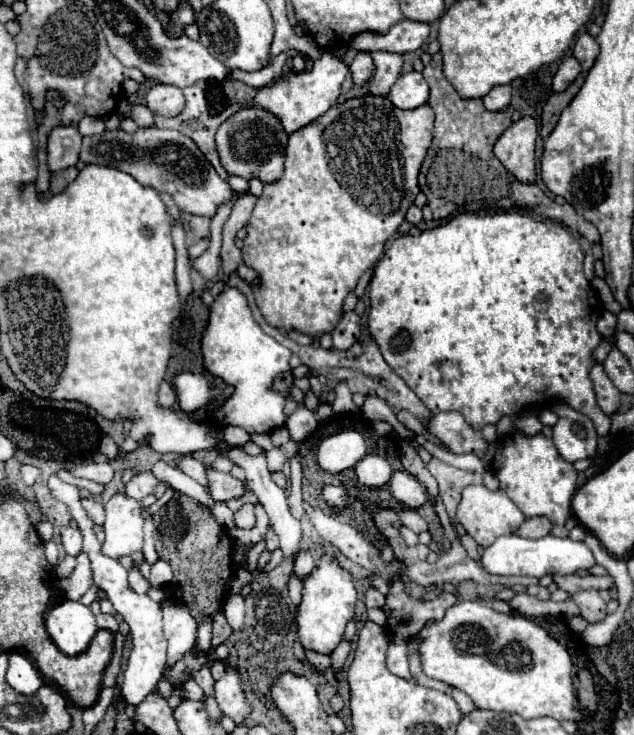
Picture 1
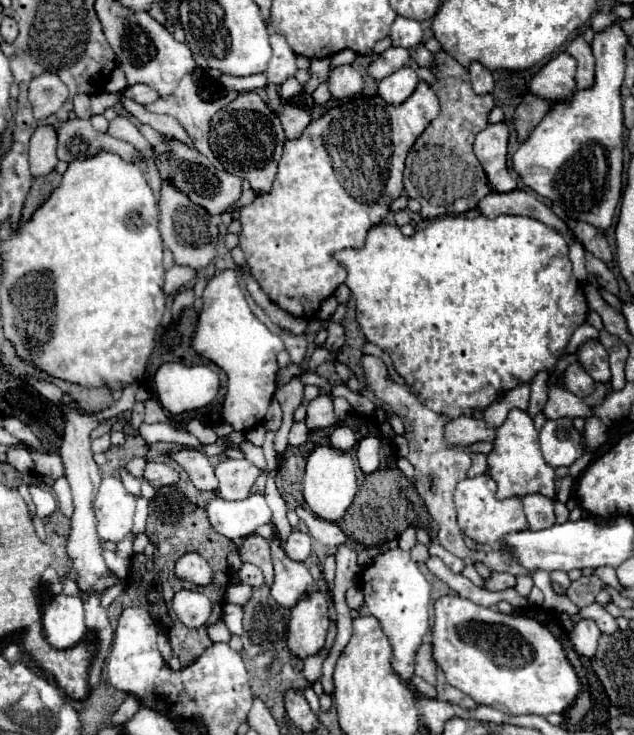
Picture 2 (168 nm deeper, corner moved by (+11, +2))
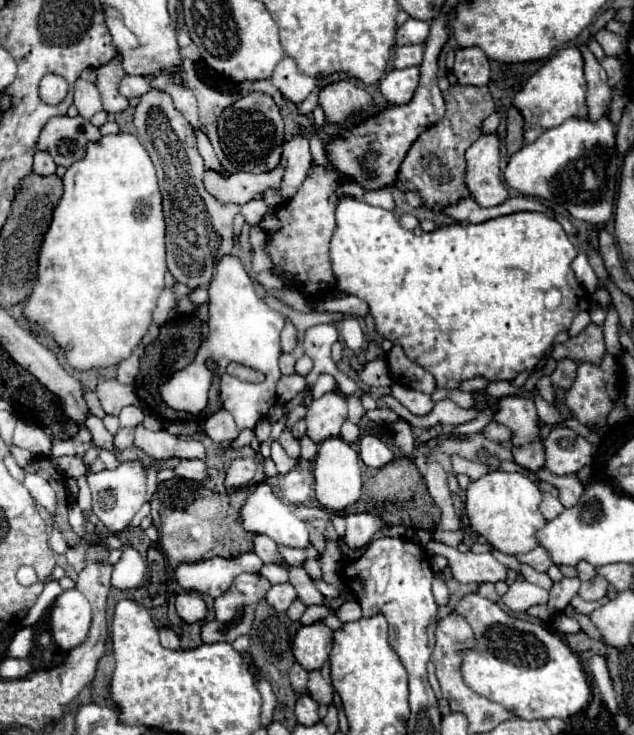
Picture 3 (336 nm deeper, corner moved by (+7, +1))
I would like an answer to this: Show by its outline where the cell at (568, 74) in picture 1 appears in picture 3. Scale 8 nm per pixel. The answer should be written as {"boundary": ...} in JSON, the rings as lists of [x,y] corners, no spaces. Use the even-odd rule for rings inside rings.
{"boundary":[[[565,47],[559,49],[543,67],[539,67],[527,83],[517,91],[513,97],[513,105],[523,115],[523,143],[533,143],[541,133],[545,133],[551,127],[561,125],[563,121],[577,117],[587,117],[587,105],[585,105],[585,77],[583,77],[583,57],[577,47]]]}

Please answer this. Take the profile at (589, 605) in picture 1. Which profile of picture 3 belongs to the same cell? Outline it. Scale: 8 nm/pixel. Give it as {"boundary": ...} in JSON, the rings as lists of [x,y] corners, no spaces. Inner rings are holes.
{"boundary":[[[593,577],[593,579],[589,579],[587,583],[581,585],[579,597],[583,597],[585,601],[597,601],[597,599],[603,599],[605,593],[607,593],[607,587],[609,587],[609,583],[607,583],[605,579]]]}

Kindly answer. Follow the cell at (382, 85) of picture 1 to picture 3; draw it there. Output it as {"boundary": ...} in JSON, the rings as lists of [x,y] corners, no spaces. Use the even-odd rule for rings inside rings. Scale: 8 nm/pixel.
{"boundary":[[[407,45],[407,47],[397,47],[395,49],[395,69],[405,69],[411,65],[421,65],[423,61],[423,51],[425,45]]]}

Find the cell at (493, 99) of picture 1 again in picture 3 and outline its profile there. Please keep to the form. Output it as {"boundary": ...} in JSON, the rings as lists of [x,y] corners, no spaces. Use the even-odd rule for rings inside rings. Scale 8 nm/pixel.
{"boundary":[[[479,47],[457,49],[453,75],[461,85],[487,85],[489,83],[489,61]]]}

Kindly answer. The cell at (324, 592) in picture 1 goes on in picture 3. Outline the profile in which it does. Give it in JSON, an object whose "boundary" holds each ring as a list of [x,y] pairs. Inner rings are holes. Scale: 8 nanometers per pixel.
{"boundary":[[[319,621],[297,631],[293,641],[293,655],[305,671],[319,671],[329,657],[331,645],[331,629],[323,621]]]}

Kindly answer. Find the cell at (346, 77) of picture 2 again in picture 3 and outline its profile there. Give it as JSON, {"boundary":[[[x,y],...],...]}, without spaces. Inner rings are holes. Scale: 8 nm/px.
{"boundary":[[[341,79],[319,91],[317,105],[323,109],[327,121],[343,123],[347,117],[369,109],[373,105],[373,97],[365,91],[363,85]]]}

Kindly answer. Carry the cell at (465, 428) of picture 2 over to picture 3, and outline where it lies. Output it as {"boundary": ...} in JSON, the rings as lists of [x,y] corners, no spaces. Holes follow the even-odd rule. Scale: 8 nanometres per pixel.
{"boundary":[[[489,423],[489,425],[485,427],[483,435],[485,435],[487,439],[501,441],[501,443],[507,443],[507,441],[511,441],[511,437],[513,437],[511,429],[509,429],[509,427],[505,427],[505,425],[501,425],[501,423]]]}

